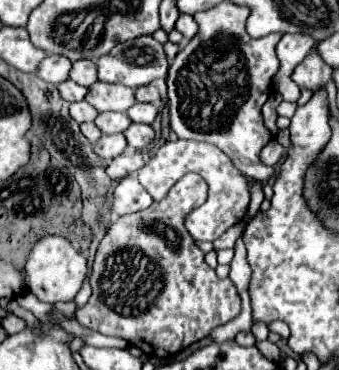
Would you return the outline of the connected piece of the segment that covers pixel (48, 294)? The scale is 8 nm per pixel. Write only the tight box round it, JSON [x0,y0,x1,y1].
[25,236,87,302]

